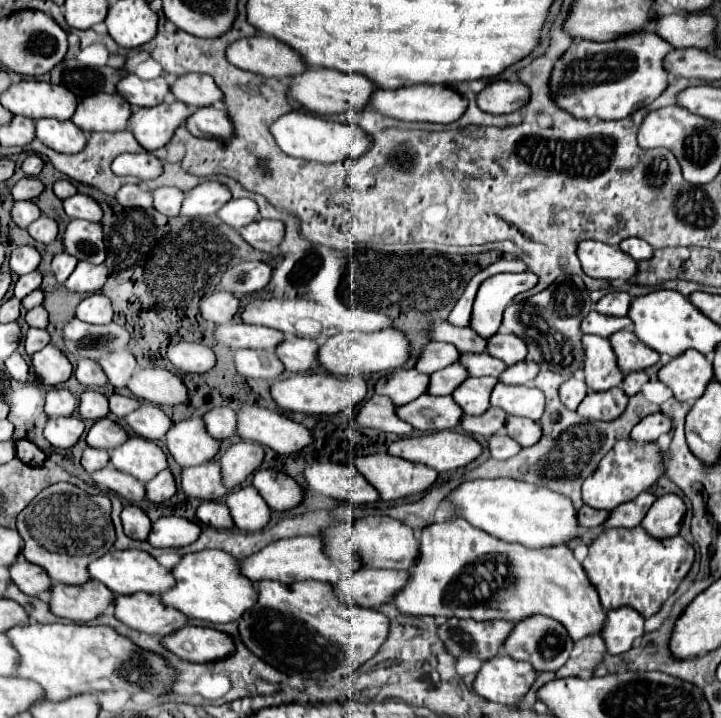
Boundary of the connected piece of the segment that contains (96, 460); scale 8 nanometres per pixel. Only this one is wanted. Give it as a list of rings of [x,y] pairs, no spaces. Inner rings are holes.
[[[85,448],[83,452],[83,458],[81,458],[81,466],[93,474],[97,472],[99,468],[105,468],[109,464],[109,452],[107,450],[97,450],[97,448]]]

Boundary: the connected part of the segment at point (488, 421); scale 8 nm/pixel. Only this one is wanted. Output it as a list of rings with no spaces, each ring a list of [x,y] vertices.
[[[489,408],[481,416],[463,416],[461,430],[465,430],[467,434],[473,434],[473,436],[489,438],[489,436],[501,432],[505,428],[505,422],[507,422],[507,414],[501,412],[501,408]]]

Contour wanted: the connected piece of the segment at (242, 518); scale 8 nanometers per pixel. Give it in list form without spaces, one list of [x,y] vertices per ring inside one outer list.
[[[243,486],[229,492],[225,504],[231,510],[235,526],[243,532],[257,532],[269,522],[271,508],[265,504],[255,486]]]

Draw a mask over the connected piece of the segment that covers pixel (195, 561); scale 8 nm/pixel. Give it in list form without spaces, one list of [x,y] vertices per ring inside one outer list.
[[[201,550],[183,556],[181,564],[173,568],[173,576],[177,584],[169,592],[161,594],[161,600],[191,618],[207,620],[213,624],[235,622],[241,618],[241,614],[245,614],[245,610],[253,608],[259,596],[255,584],[241,574],[237,558],[229,556],[223,550]]]

